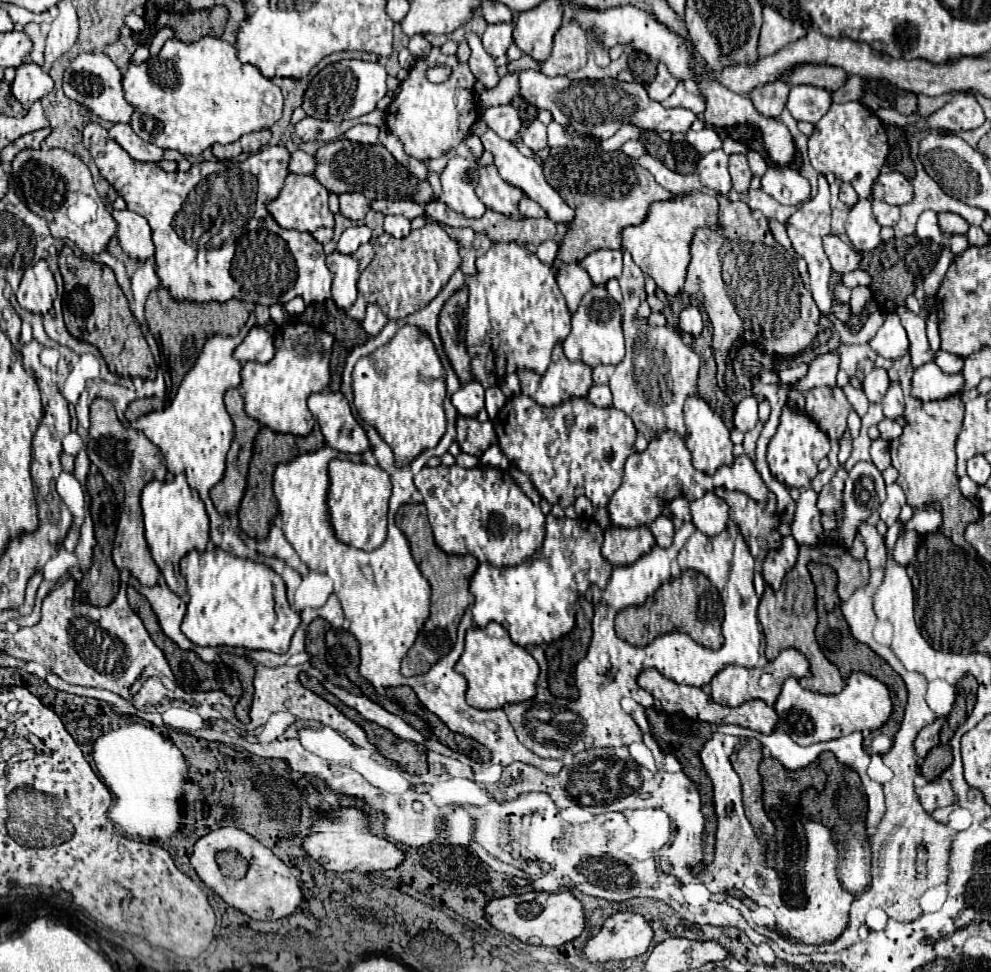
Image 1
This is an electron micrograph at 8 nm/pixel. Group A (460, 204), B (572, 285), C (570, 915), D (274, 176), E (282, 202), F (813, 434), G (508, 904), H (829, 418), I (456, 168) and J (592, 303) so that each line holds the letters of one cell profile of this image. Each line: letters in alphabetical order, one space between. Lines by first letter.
A I
B
C G
D
E
F
H
J

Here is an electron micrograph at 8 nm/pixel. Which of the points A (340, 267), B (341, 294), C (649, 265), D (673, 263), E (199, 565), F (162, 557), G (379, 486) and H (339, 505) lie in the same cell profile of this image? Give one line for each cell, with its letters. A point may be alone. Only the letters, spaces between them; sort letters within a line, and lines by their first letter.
A B
C D
E
F
G H

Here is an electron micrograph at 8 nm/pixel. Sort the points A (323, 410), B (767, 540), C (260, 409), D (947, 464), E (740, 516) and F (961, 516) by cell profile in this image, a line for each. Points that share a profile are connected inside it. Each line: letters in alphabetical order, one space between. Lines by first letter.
A
B E
C
D F

